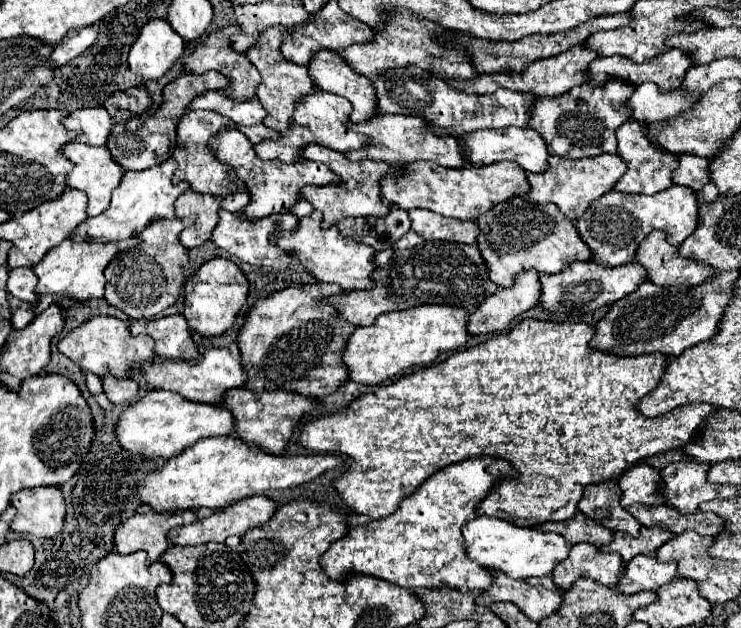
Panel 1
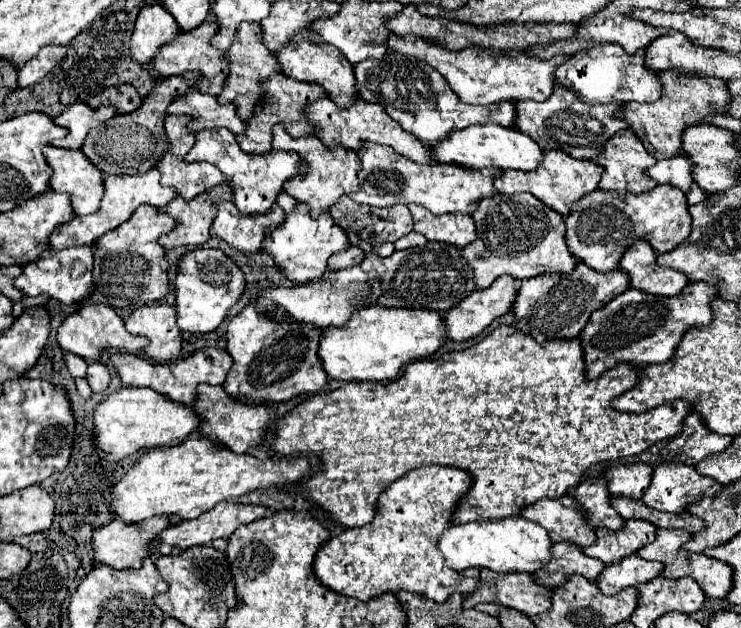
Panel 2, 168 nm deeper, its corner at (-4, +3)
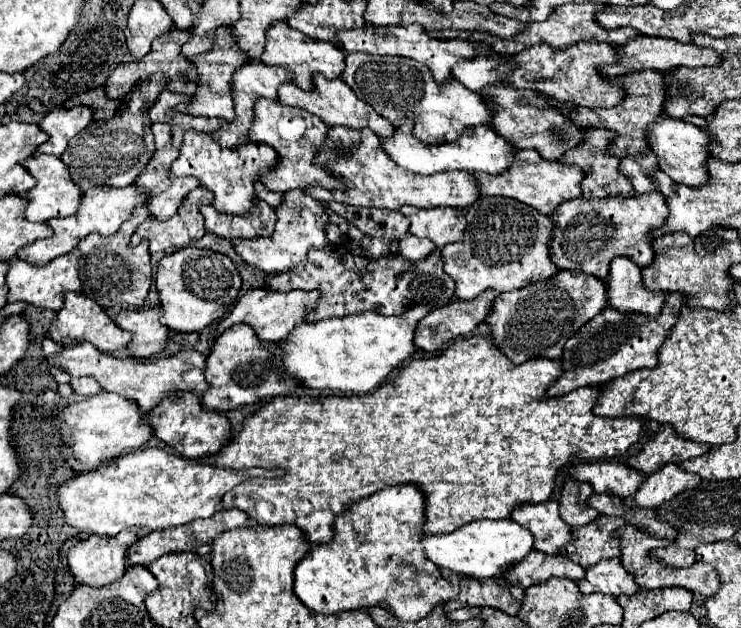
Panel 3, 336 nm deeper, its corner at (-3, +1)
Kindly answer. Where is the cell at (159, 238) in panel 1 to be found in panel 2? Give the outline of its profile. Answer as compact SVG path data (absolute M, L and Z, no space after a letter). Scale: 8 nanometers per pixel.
M142 205L124 225L94 241L94 285L106 297L110 307L122 309L156 303L170 291L168 261L164 247L158 245L158 237L174 227L176 221L170 215L158 213L156 207Z

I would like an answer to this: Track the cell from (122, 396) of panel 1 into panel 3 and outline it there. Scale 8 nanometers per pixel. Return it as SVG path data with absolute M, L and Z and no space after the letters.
M77 377L77 379L73 379L73 381L71 381L71 387L73 387L73 391L75 391L75 393L87 395L87 397L97 395L97 393L101 391L99 383L97 383L97 381L93 381L93 377Z

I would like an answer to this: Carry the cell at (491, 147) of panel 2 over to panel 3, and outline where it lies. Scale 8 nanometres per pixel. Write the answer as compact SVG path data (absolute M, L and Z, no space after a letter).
M405 121L405 125L401 125L401 129L395 129L393 139L389 139L389 141L381 139L381 145L399 167L419 173L419 175L433 175L439 171L457 171L457 169L463 169L469 173L485 171L485 173L497 175L497 173L507 171L515 161L515 147L489 125L477 125L473 129L465 129L465 133L459 137L459 141L441 143L441 145L423 145L421 141L417 141L411 135L411 127L413 127L413 123Z

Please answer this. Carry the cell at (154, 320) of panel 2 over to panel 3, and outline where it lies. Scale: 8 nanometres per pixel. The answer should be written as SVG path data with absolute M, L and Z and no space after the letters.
M161 305L149 309L123 309L115 315L115 323L133 335L127 347L129 355L149 359L167 347L167 327L159 321Z

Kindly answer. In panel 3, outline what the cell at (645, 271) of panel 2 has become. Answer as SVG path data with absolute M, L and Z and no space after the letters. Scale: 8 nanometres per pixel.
M615 257L607 279L607 299L611 307L621 311L655 315L665 303L665 293L649 291L643 285L641 267L637 267L629 257Z

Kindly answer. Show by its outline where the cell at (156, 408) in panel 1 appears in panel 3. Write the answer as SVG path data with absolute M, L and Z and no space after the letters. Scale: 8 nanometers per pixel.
M101 391L93 397L87 397L85 401L67 405L61 415L57 417L55 425L65 437L65 445L71 447L73 457L79 461L81 467L75 467L79 471L95 471L101 465L141 449L151 437L153 429L149 423L141 421L141 409L137 407L137 401L119 397L117 393Z

